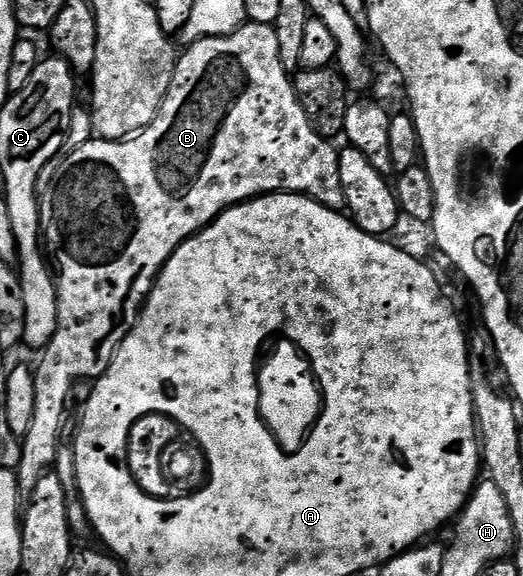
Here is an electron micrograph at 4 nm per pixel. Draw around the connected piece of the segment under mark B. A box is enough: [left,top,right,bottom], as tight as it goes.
[17,22,344,494]

